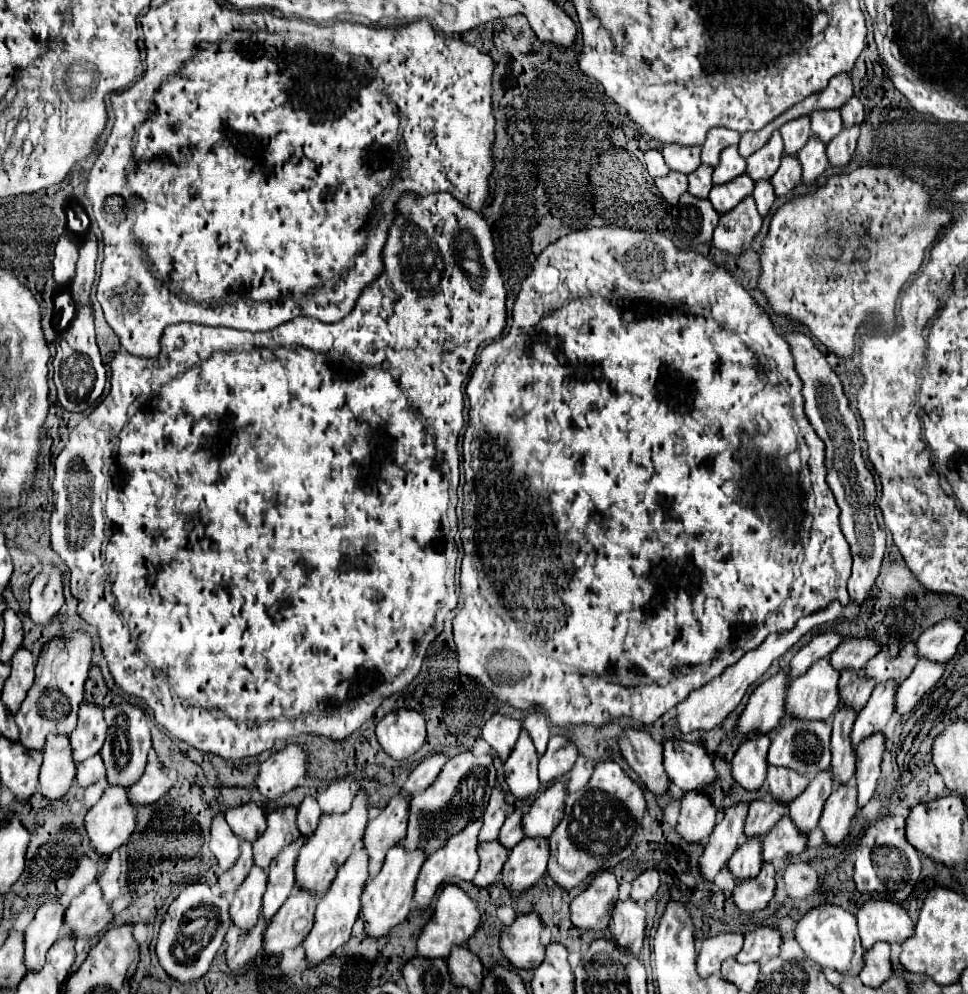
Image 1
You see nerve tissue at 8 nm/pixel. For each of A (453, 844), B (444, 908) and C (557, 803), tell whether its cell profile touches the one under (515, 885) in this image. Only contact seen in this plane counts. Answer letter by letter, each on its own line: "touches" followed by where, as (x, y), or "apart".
A: apart
B: apart
C: touches (536, 836)

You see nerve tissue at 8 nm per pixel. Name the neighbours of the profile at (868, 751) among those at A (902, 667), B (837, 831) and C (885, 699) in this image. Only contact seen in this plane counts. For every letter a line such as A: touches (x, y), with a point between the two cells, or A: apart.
A: apart
B: touches (857, 793)
C: touches (868, 736)

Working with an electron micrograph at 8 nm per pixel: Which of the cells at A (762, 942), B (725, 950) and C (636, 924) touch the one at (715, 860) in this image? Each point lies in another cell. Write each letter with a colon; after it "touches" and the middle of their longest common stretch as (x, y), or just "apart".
A: apart
B: apart
C: apart

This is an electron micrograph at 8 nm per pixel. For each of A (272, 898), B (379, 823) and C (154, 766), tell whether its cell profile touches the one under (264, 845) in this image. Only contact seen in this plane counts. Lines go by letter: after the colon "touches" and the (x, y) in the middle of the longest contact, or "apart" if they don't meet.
A: touches (282, 848)
B: apart
C: apart

